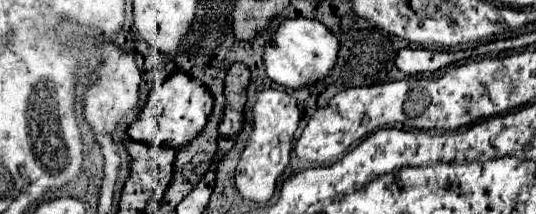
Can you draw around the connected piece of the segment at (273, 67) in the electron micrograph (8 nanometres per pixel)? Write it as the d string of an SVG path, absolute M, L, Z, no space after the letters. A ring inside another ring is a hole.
M285 19L273 33L273 39L269 45L265 45L263 53L263 65L267 77L283 87L289 89L301 89L303 85L313 85L315 81L323 79L337 61L337 49L339 41L331 35L331 31L315 21L315 19Z

